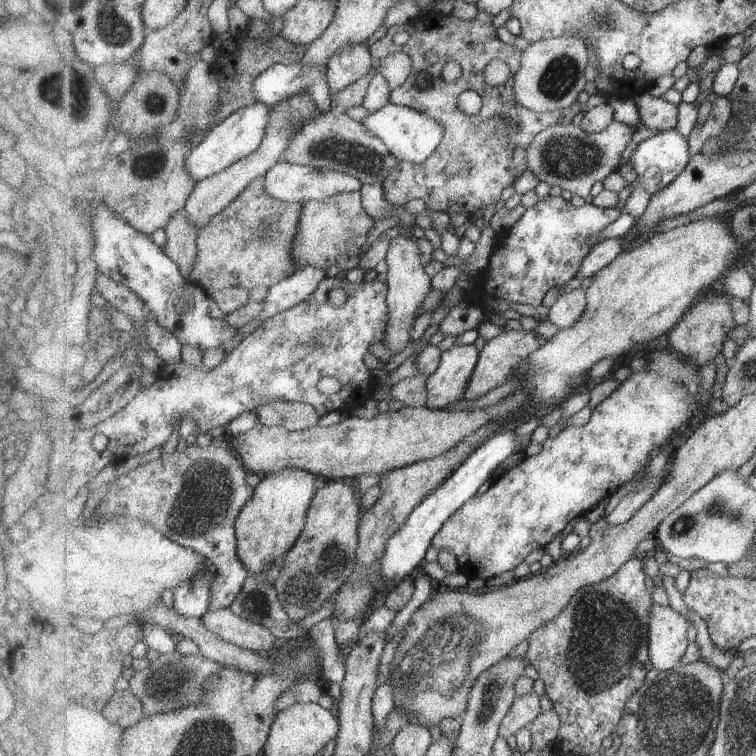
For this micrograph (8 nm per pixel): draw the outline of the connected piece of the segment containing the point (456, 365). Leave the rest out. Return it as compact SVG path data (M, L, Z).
M475 343L454 345L442 354L440 369L427 379L428 407L443 410L455 401L463 400L463 394L473 378L480 350Z

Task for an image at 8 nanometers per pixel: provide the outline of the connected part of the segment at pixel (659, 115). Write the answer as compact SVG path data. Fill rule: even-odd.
M649 90L637 95L635 101L640 111L640 120L646 128L657 130L658 133L675 130L679 112L677 104L661 97L656 98L653 94L649 94Z

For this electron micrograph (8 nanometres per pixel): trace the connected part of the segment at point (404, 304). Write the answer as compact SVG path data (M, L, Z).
M399 235L391 239L386 261L389 272L386 280L386 302L389 306L389 324L386 326L385 342L386 350L394 355L401 352L409 342L412 342L411 332L415 326L417 316L421 314L421 306L425 302L425 296L433 290L432 278L427 276L425 266L421 262L421 252L414 238Z

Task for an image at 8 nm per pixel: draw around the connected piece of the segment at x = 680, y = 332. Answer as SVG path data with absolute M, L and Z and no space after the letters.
M725 292L718 296L708 295L701 302L693 305L679 324L670 330L668 340L672 349L677 350L683 358L693 360L700 367L713 362L721 354L723 342L729 339L729 332L737 325L733 308L731 308L731 297Z

